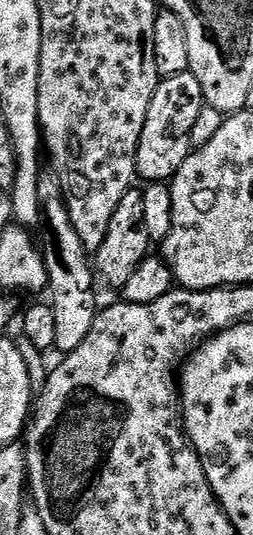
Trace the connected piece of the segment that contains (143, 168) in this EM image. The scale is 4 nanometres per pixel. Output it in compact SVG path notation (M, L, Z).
M190 70L160 78L157 89L153 93L153 101L149 105L149 117L145 117L145 129L141 129L141 141L137 145L135 169L140 180L143 179L147 183L162 183L175 178L177 169L181 169L181 165L193 150L191 146L193 125L201 114L203 106L205 104L201 93L201 81L197 81L197 77L193 77Z

